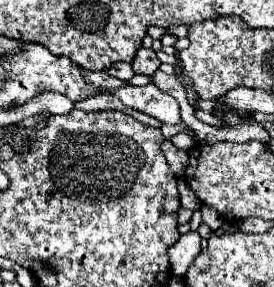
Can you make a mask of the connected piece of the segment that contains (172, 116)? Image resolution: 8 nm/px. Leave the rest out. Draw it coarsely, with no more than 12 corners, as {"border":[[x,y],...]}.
{"border":[[155,84],[125,86],[119,100],[163,124],[181,124],[177,100]]}

